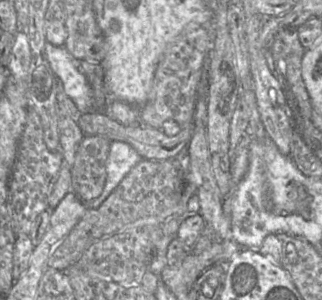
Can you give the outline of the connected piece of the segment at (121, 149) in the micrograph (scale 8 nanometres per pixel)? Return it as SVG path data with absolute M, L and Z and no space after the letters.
M117 140L111 141L106 165L107 177L104 189L98 198L90 202L84 202L87 208L98 209L120 184L122 179L143 159L128 143Z

